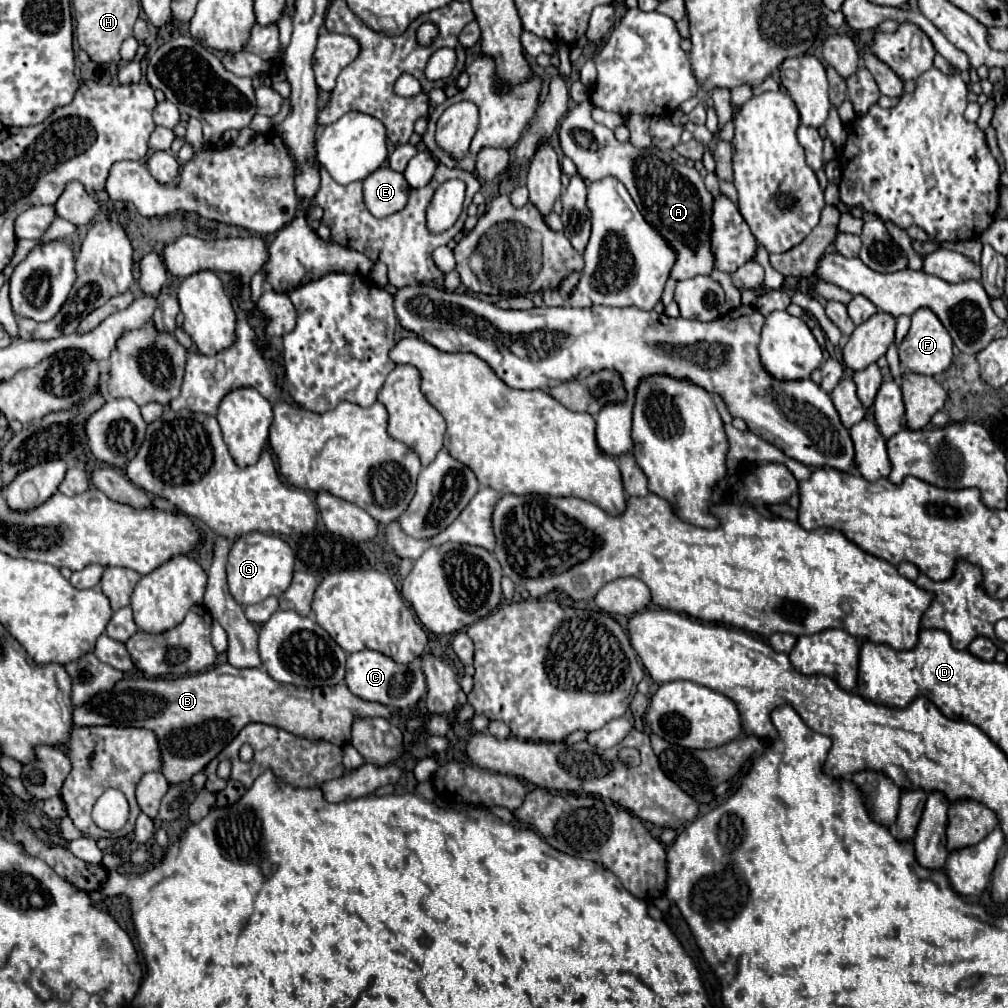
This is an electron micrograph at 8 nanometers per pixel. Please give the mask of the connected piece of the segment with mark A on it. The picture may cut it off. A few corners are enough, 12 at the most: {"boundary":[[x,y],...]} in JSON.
{"boundary":[[580,103],[560,147],[584,181],[620,179],[676,249],[670,277],[710,275],[712,193],[668,151],[636,149]]}

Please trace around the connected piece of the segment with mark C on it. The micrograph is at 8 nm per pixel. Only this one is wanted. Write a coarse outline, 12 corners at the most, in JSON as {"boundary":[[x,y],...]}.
{"boundary":[[372,649],[348,655],[346,685],[388,709],[426,693],[418,659]]}

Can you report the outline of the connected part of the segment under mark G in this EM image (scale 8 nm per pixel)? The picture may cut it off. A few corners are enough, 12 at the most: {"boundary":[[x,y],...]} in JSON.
{"boundary":[[260,531],[232,543],[226,565],[240,605],[280,597],[292,549]]}

